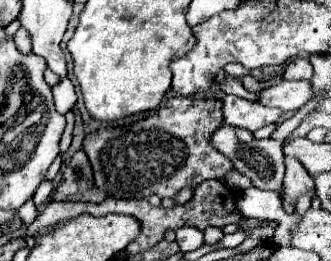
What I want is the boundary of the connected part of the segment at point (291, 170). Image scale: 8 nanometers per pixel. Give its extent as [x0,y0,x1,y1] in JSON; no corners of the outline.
[282,158,314,214]

